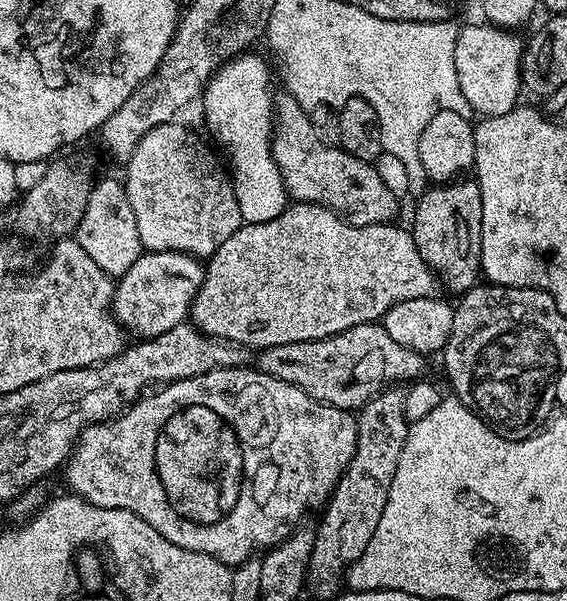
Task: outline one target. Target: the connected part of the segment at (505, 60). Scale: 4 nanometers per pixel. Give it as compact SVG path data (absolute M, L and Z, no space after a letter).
M459 26L453 64L457 64L457 84L469 100L472 111L480 117L496 118L520 105L519 90L523 85L524 39L514 38L510 29L502 26Z

